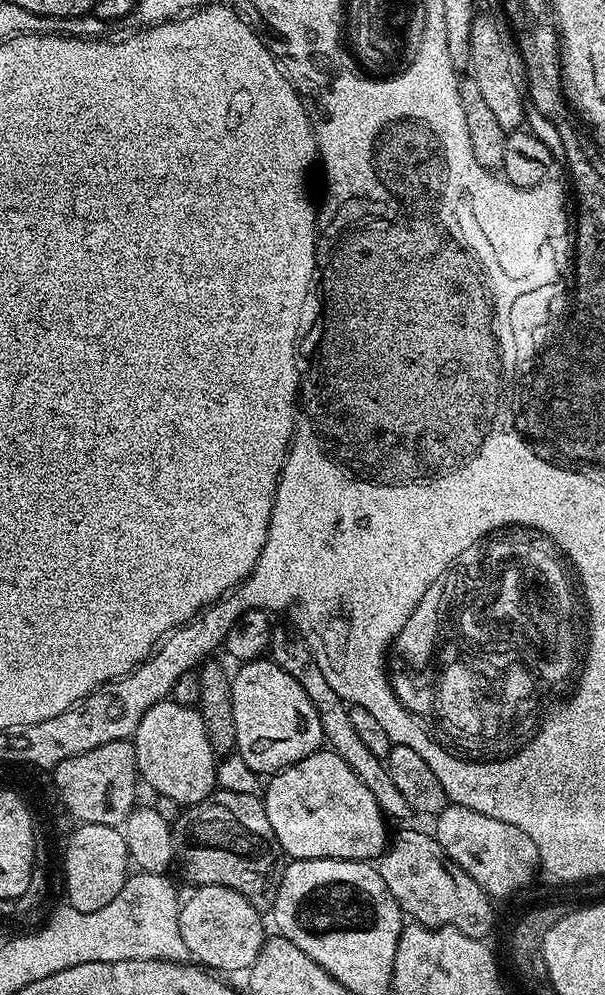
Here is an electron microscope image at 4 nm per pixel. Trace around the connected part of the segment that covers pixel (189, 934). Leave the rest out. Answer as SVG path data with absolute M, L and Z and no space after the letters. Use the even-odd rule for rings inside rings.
M201 884L193 892L196 893L180 906L182 942L186 942L189 957L197 965L220 974L243 973L251 968L266 939L264 924L260 921L261 909L242 898L238 890L230 890L226 886Z

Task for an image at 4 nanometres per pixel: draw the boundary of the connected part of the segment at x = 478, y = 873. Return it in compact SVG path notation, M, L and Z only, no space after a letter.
M449 803L435 816L434 824L436 841L444 853L459 868L466 870L466 874L470 874L470 878L482 886L487 896L508 896L526 887L540 868L540 855L538 846L534 846L534 838L530 838L530 834L522 834L518 826L510 826L510 822L478 814L478 810L470 810L470 806Z

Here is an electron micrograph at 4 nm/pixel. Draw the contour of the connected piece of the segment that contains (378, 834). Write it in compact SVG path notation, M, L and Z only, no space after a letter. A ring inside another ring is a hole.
M321 750L302 758L297 764L283 768L271 777L268 789L262 792L266 818L274 826L281 853L292 860L362 860L375 861L384 855L390 843L390 831L384 825L386 815L364 782L331 750Z

